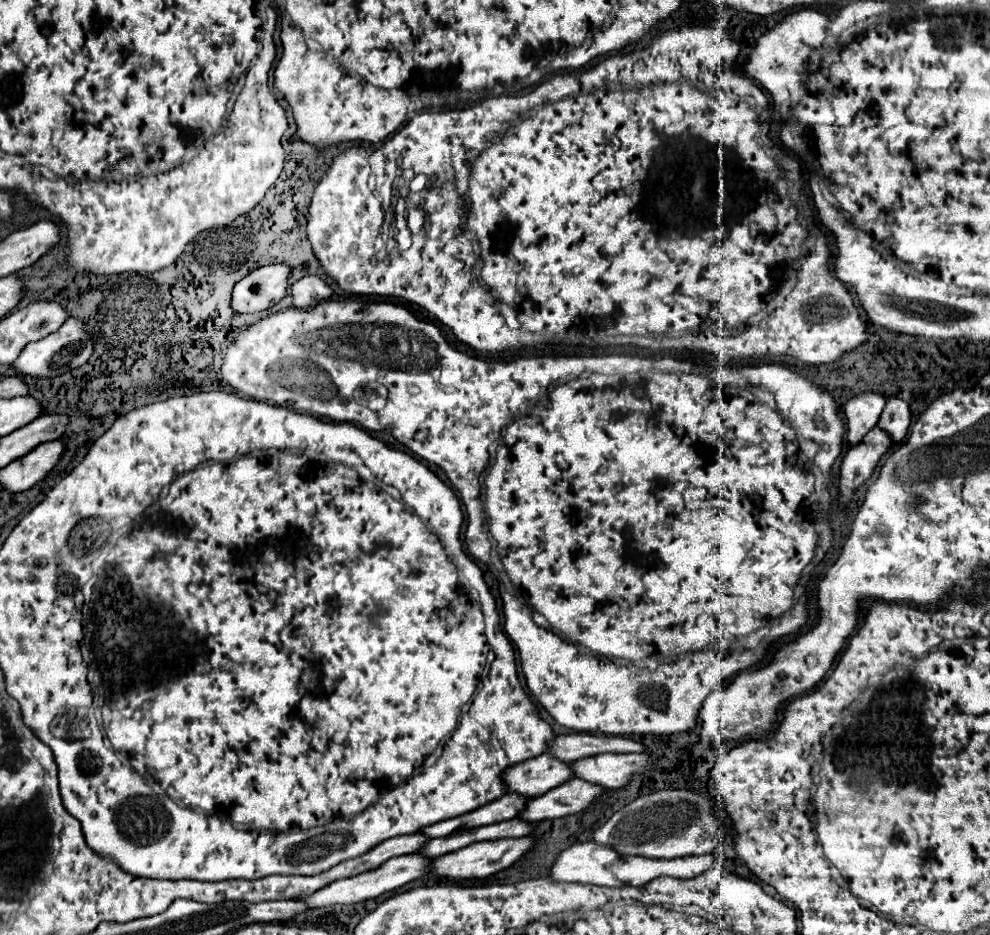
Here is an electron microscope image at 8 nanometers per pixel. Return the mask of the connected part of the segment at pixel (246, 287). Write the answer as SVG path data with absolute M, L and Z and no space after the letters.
M287 264L257 268L235 284L231 306L241 314L263 312L287 296L291 276L293 274Z

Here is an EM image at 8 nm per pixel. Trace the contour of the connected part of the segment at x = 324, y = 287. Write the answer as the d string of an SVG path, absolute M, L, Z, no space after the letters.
M309 274L291 284L291 294L293 294L293 306L307 308L317 304L319 300L331 298L333 288L317 274Z

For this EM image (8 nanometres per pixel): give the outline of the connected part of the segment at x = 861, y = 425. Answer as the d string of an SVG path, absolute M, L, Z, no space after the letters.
M861 392L845 404L849 444L857 444L859 440L863 440L863 436L877 424L885 404L887 398L879 392Z

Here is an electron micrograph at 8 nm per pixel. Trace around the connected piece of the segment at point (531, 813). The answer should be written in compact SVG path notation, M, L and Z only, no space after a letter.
M571 778L559 788L553 788L543 796L531 798L519 818L529 822L541 822L579 814L585 812L603 792L605 788L599 788L599 784L587 784L585 780Z

